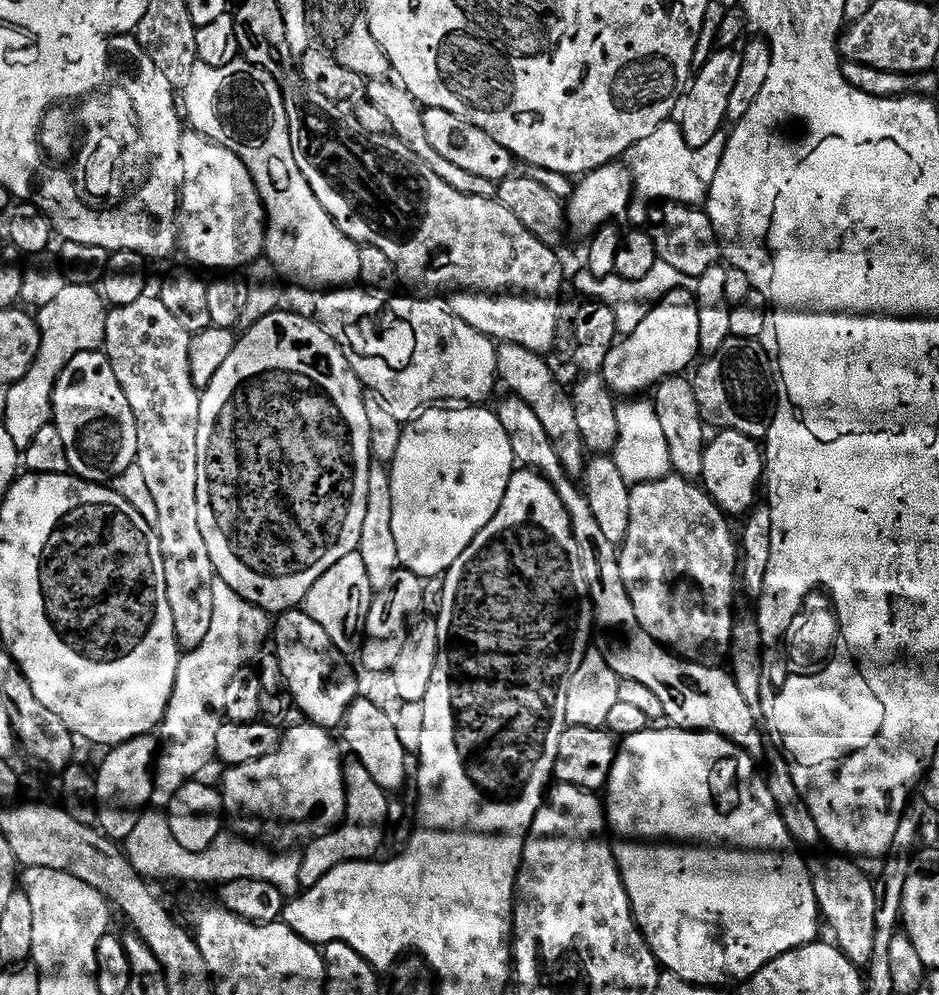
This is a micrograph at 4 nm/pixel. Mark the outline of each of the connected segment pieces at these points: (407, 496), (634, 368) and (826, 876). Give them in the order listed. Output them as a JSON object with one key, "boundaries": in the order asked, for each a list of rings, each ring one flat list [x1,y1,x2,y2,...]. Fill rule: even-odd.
{"boundaries":[[[433,406,424,409,411,424,407,425,402,434,402,442,398,442,398,454,392,459,390,471,392,473,392,497,394,498,394,543,398,545,398,558,400,559,400,568,413,572,416,576,427,578,429,576,443,576,454,562,478,538,482,526,498,514,498,506,502,506,502,498,506,494,506,486,510,482,514,469,518,461,514,450,510,446,508,432,502,426,499,415,492,412,488,406]],[[687,287,676,288,649,310,633,333,607,349,602,375,613,393,632,398,637,395,635,392,655,389,661,380,669,376,687,373,687,368,691,369,697,363,696,356,700,355,696,297]],[[832,856,832,859,813,867,812,885,819,904,821,917,836,936,837,947,850,958,856,967,867,967,874,950,876,934,875,881,868,878,855,861,847,857]]]}

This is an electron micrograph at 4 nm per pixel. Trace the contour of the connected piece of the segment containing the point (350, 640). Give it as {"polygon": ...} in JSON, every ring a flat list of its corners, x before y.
{"polygon":[[359,551,346,554,310,586,304,599,302,610,330,634,330,642,339,652,345,654,359,653,364,646,366,618,370,614,374,593,370,586,370,574,366,574,366,562,362,562]]}

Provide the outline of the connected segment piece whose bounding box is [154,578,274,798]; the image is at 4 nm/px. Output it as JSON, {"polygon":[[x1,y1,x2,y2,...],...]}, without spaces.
{"polygon":[[216,579,210,631,206,633,202,646,187,649,181,655,176,685,158,729,162,747,154,765,154,792,157,797,170,798,178,794,183,784,197,779,201,775,199,772,216,760,218,730,226,723,226,686,230,686,230,678,234,678,238,670,261,655,260,647,267,640,269,643,273,628,269,613,246,602,238,590,232,590,226,582]]}

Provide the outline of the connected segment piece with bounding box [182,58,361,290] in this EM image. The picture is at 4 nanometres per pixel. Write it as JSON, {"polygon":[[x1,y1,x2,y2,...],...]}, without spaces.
{"polygon":[[241,58,217,68,198,62,193,66,183,88,182,108,186,113,187,123,211,140,231,146,250,170,260,197,264,200,268,221,264,251,267,260,276,267,277,273,281,277,293,276,300,284,313,284,319,290,335,290,341,286,355,285,360,278,361,245,335,224,315,196,310,182,302,174,300,163,294,158,288,125,288,105,284,102,284,89,279,80,266,69]]}

